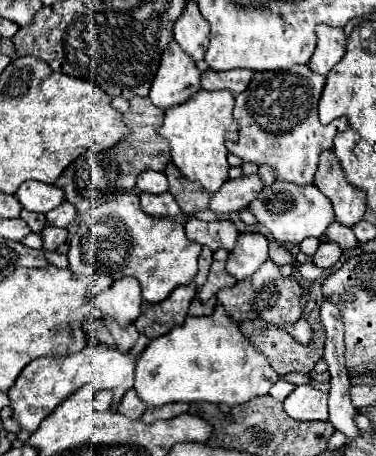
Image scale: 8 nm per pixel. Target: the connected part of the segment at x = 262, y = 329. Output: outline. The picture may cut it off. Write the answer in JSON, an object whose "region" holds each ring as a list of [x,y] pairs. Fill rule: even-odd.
{"region":[[[244,321],[240,331],[256,349],[260,349],[260,353],[268,357],[272,369],[280,377],[292,371],[310,373],[324,353],[324,329],[314,331],[314,345],[310,347],[302,347],[292,335],[274,325],[266,325],[264,321]]]}

